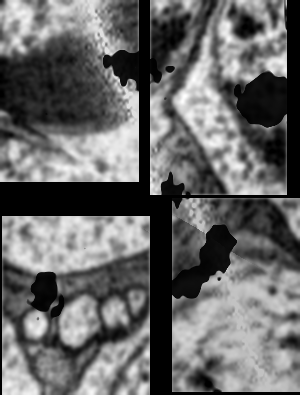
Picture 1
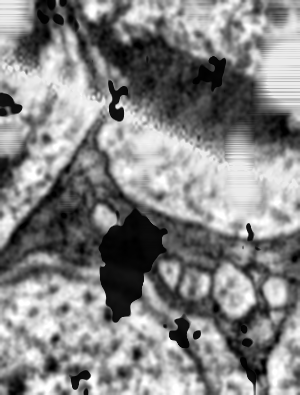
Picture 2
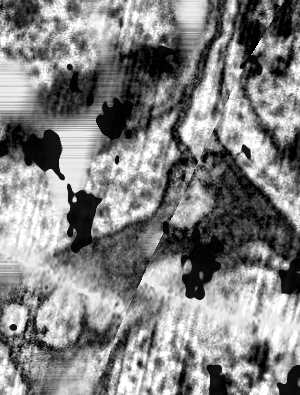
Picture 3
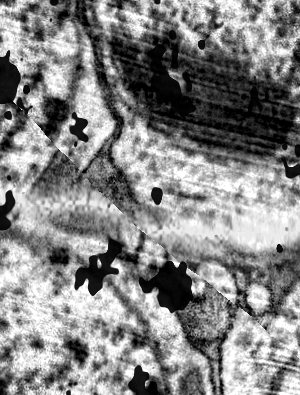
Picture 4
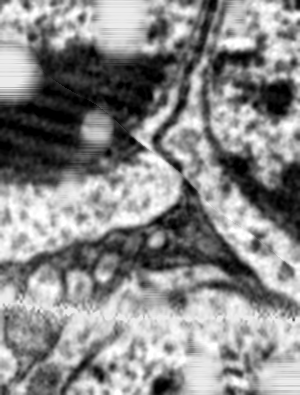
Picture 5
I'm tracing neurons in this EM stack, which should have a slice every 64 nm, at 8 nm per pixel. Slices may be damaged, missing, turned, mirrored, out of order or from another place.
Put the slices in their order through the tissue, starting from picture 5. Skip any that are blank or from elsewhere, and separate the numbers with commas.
5, 4, 1, 2, 3

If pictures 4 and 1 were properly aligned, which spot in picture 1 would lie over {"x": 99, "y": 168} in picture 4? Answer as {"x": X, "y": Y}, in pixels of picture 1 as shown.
{"x": 182, "y": 145}

